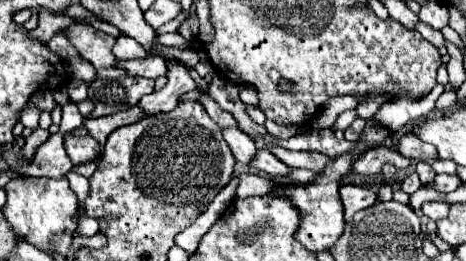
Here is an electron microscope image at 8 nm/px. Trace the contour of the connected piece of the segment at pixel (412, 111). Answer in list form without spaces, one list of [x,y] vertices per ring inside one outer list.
[[[435,85],[435,89],[425,95],[423,99],[407,99],[407,97],[401,97],[401,99],[393,99],[391,103],[387,101],[375,115],[375,119],[379,119],[383,125],[389,125],[391,131],[397,131],[399,127],[411,123],[411,121],[419,121],[423,117],[427,117],[433,107],[435,107],[435,101],[439,99],[439,95],[445,91],[443,85]]]

